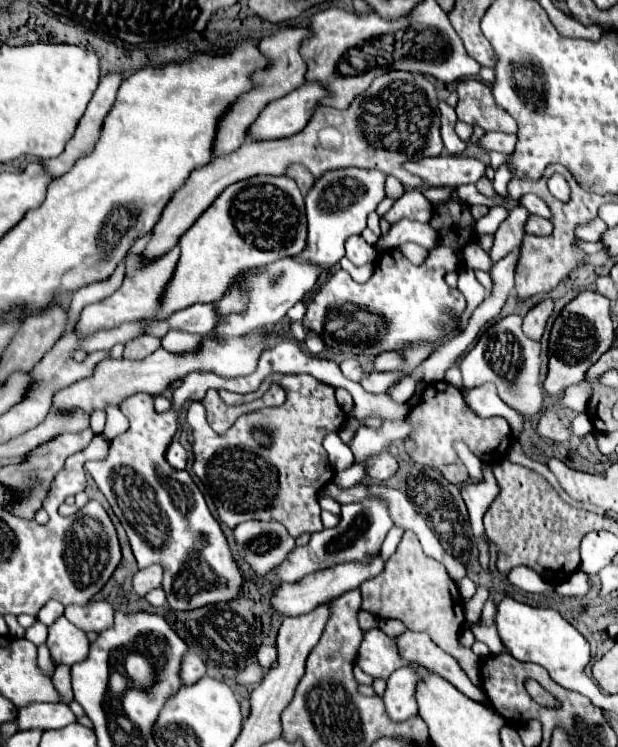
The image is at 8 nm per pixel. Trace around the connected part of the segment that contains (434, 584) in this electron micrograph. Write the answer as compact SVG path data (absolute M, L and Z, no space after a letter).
M406 531L402 541L396 547L396 553L388 559L386 569L368 581L360 585L362 591L362 609L370 611L372 615L380 619L402 619L408 629L428 633L430 639L446 653L450 653L460 667L466 671L466 675L472 679L472 683L480 685L480 659L472 653L472 649L466 649L458 643L458 633L464 623L464 609L460 601L460 593L446 573L444 565L436 559L428 557L420 541L414 533Z

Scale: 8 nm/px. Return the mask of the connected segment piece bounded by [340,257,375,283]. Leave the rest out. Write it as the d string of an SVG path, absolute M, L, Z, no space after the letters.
M342 257L340 259L340 267L342 269L346 269L352 278L358 283L366 282L374 273L375 266L373 264L366 264L362 267L356 267L356 265L352 265L346 257Z

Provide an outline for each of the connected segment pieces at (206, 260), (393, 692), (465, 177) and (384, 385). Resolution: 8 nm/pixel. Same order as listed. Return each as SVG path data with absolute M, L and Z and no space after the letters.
M250 177L226 187L218 199L200 215L200 219L182 235L180 239L180 259L176 263L176 271L172 273L170 281L166 283L160 307L154 311L152 317L156 321L168 319L172 313L186 309L194 303L212 303L224 295L224 289L230 287L234 277L242 271L252 267L262 267L274 263L282 257L298 255L306 243L306 211L304 211L304 197L296 183L288 177Z
M410 667L396 669L390 675L388 687L386 687L386 693L382 699L386 705L386 713L392 721L402 723L402 721L408 721L418 715L418 705L416 705L416 697L414 697L416 681L418 681L416 673Z
M442 153L438 157L408 161L404 163L404 169L418 175L424 187L454 187L456 189L464 183L476 183L484 175L486 163L474 157Z
M372 371L370 375L364 375L360 379L360 385L372 393L386 393L398 379L400 379L400 373L374 373Z

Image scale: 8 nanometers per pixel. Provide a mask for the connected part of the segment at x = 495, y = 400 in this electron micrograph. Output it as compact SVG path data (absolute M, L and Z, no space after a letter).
M484 383L480 387L468 389L468 407L472 411L476 411L480 417L490 417L490 415L500 415L504 419L508 419L514 435L518 437L524 431L524 415L518 413L516 409L512 409L510 405L506 405L498 393L496 387L492 383Z

